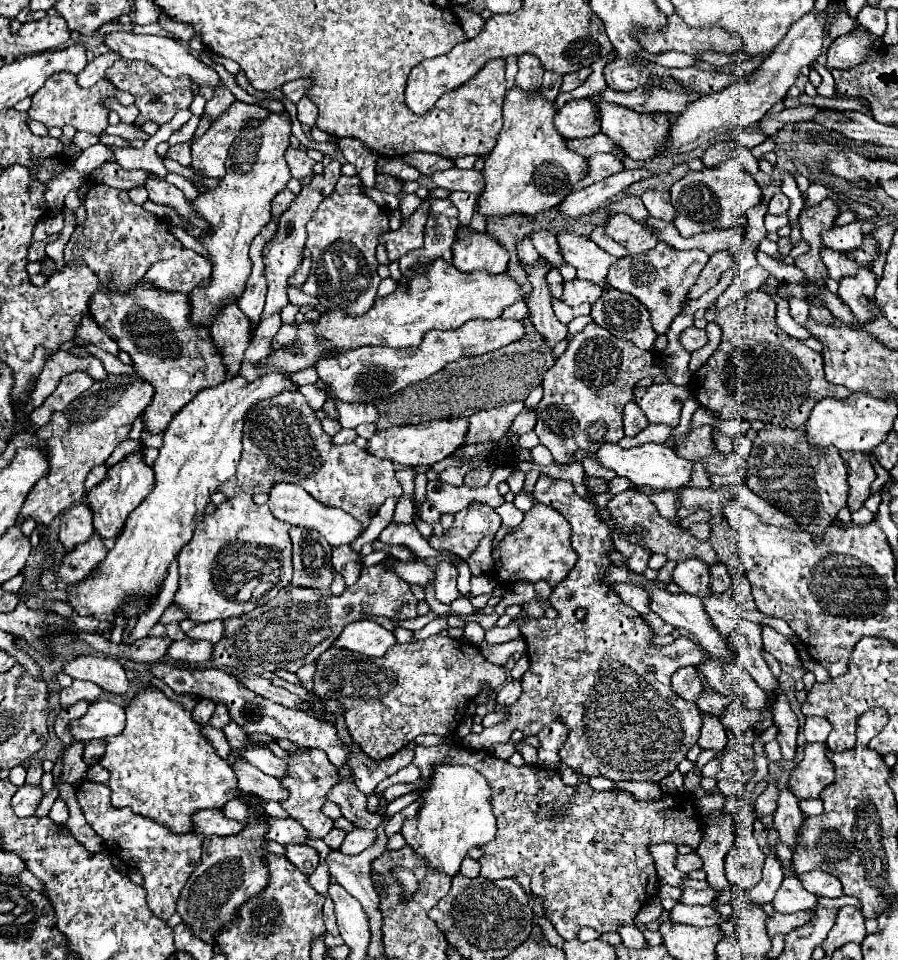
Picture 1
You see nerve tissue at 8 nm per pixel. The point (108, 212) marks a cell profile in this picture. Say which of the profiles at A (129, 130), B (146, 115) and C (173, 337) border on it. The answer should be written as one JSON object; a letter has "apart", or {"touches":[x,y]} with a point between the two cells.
{"A":"apart","B":"apart","C":{"touches":[119,288]}}

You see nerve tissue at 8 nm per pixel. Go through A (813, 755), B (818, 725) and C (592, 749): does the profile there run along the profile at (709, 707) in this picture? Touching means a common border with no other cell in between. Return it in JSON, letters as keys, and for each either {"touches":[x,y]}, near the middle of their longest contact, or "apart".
{"A":"apart","B":"apart","C":{"touches":[698,708]}}

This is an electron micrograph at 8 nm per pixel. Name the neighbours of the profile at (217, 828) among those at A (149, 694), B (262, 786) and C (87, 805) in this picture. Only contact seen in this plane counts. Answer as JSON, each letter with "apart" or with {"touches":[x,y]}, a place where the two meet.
{"A":{"touches":[200,809]},"B":"apart","C":{"touches":[197,834]}}

